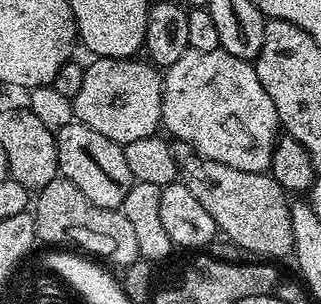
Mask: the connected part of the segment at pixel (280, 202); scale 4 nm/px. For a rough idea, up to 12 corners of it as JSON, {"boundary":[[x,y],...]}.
{"boundary":[[172,142],[180,184],[220,236],[261,259],[294,252],[291,204],[248,173]]}

